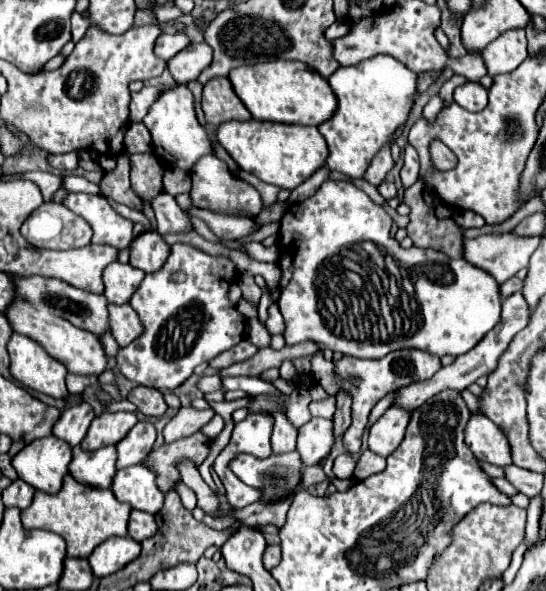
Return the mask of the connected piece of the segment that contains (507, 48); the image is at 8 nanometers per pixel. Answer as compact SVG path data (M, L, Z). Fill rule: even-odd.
M524 30L504 32L504 36L488 44L481 52L481 56L487 67L487 74L491 77L512 72L528 56Z

